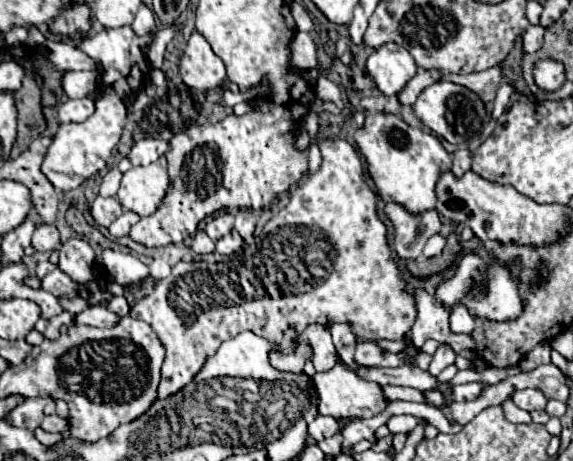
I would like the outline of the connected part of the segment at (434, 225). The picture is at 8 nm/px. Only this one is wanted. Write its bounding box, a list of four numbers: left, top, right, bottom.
[384,204,440,260]

